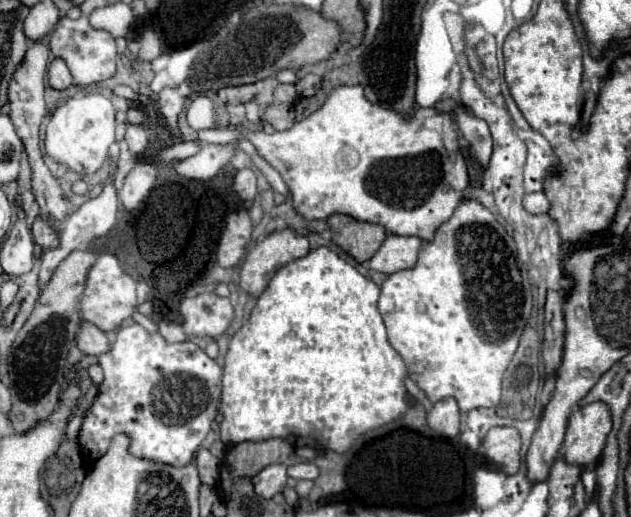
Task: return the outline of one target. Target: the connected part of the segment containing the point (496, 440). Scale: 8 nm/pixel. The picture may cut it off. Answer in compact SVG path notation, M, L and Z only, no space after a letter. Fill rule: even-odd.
M493 427L485 441L485 455L507 475L519 473L521 467L521 435L515 427Z

